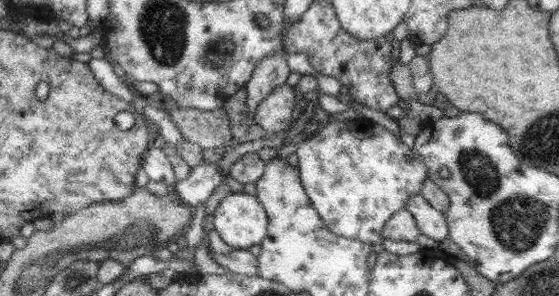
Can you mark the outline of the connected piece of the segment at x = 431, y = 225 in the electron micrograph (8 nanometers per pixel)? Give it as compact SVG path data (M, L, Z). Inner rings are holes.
M423 195L411 196L407 201L406 209L416 220L420 234L425 234L439 243L448 237L446 213L433 208L433 205L429 204Z

